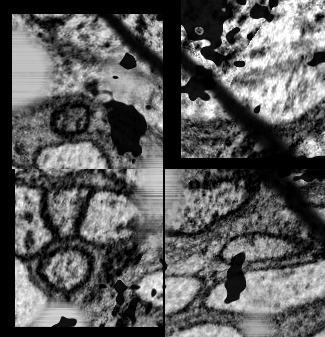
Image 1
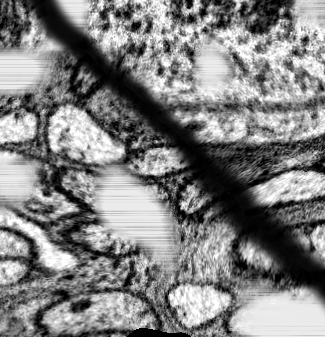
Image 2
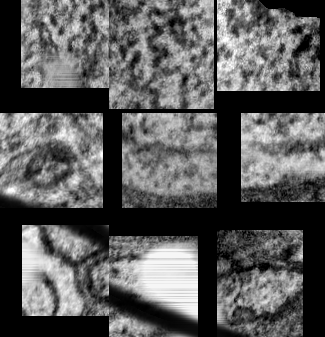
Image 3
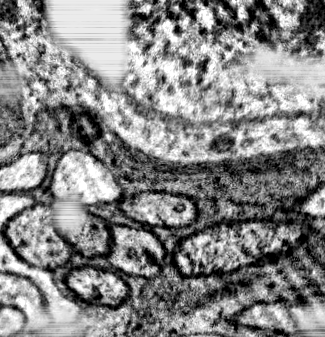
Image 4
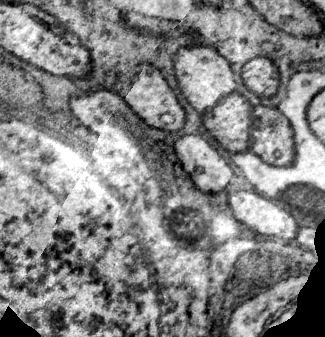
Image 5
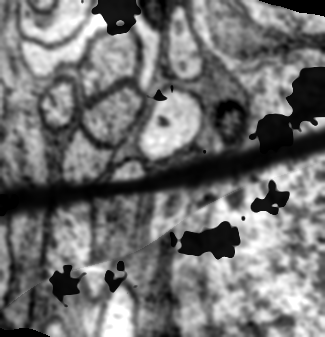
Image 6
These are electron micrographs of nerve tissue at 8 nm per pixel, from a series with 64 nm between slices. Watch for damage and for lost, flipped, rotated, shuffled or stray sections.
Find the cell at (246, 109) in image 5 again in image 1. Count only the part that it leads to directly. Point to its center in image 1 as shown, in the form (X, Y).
(64, 208)

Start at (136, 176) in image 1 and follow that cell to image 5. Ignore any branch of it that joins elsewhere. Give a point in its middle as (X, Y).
(143, 88)

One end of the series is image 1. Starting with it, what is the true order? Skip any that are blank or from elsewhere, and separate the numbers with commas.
1, 2, 4, 6, 3, 5

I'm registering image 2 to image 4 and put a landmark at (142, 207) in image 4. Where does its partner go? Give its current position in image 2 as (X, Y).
(157, 161)

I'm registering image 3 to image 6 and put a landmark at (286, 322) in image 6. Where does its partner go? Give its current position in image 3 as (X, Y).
(310, 56)

